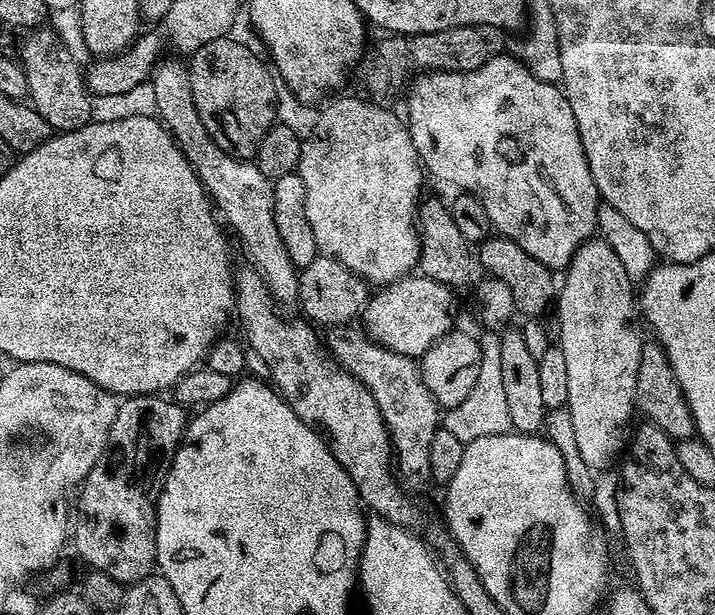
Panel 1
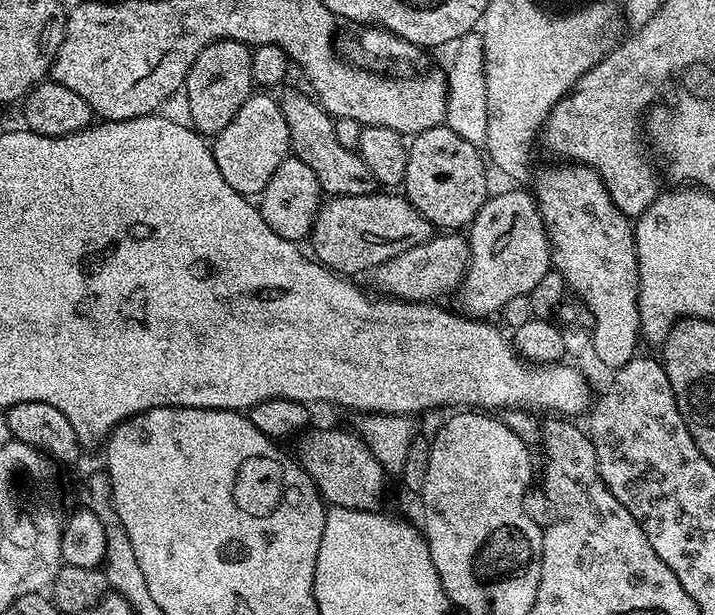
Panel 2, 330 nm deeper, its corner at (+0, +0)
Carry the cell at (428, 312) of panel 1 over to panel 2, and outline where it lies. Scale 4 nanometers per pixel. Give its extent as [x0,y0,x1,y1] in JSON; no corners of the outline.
[458,190,552,318]

